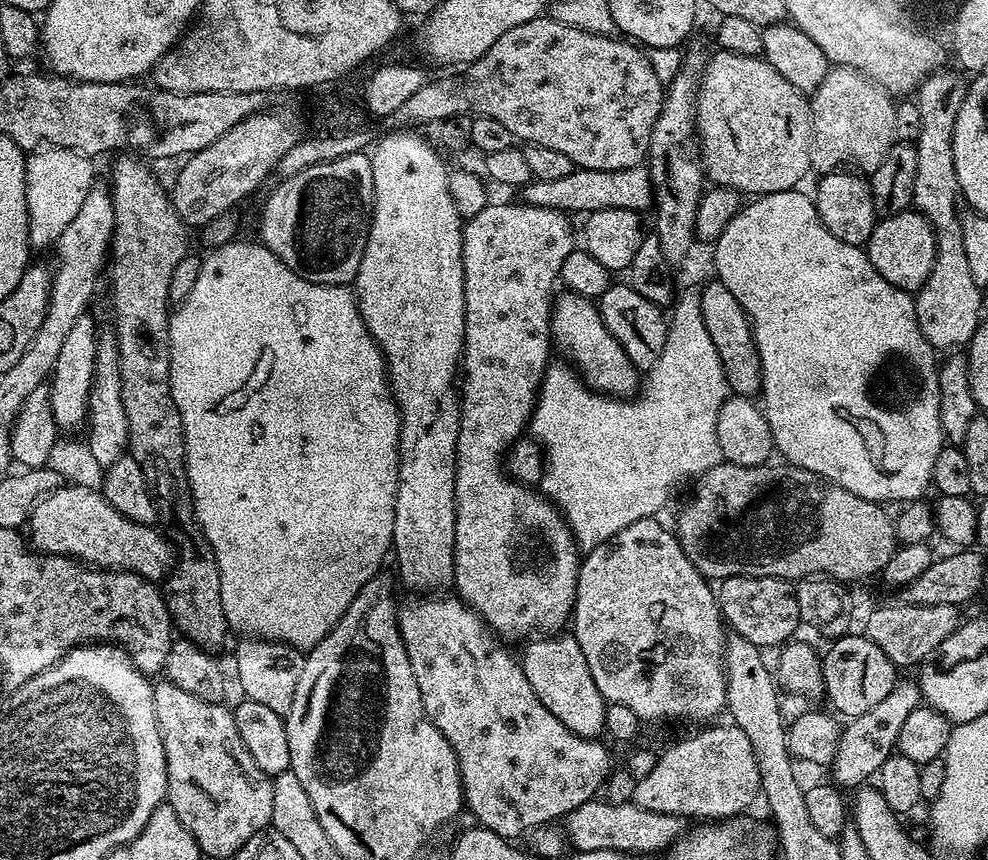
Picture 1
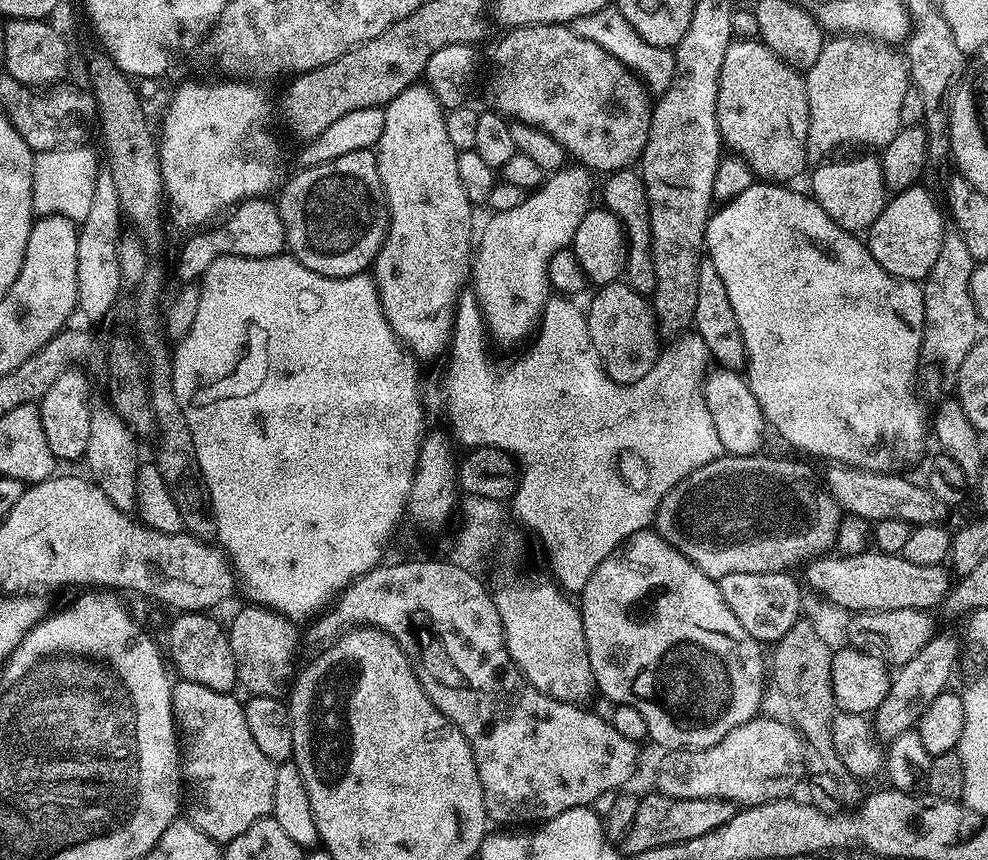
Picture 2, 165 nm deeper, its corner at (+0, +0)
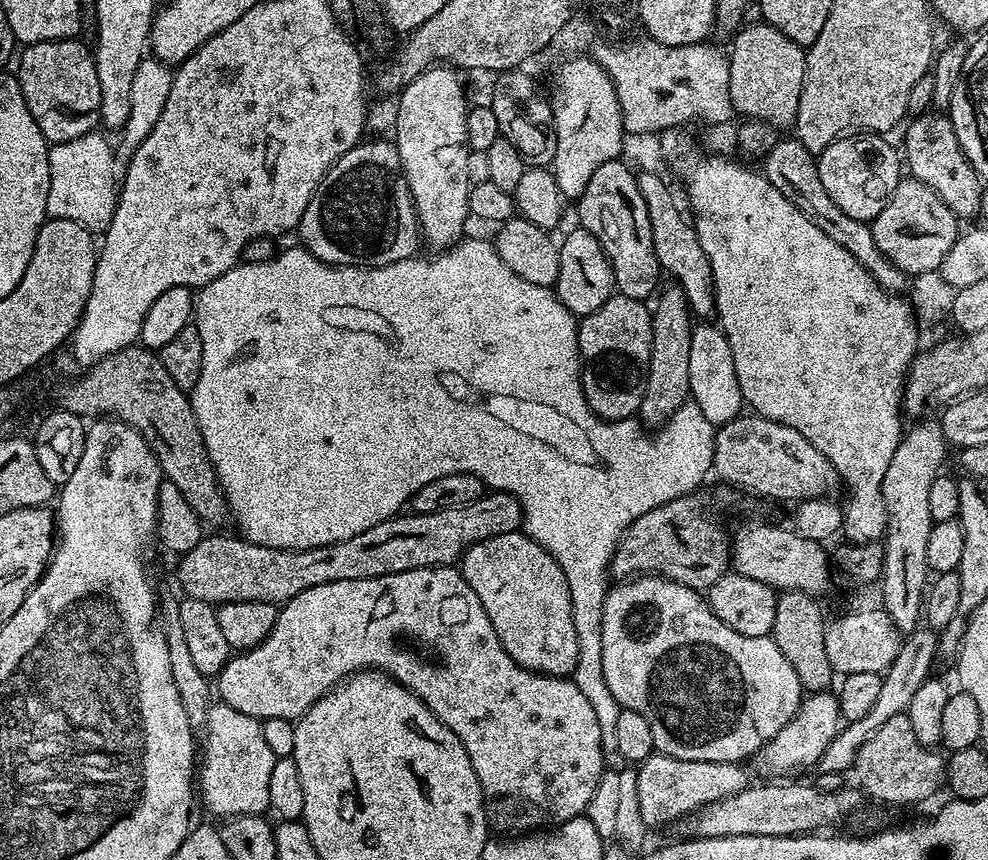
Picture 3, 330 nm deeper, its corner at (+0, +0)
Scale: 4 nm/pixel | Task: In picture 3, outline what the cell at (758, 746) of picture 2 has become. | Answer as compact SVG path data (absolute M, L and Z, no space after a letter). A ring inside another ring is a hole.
M818 691L803 697L799 710L774 734L772 740L767 740L758 753L760 764L769 772L769 777L784 778L787 772L800 772L803 768L815 769L819 765L826 746L841 731L842 717L840 701L831 691ZM832 694L832 696L831 696Z

